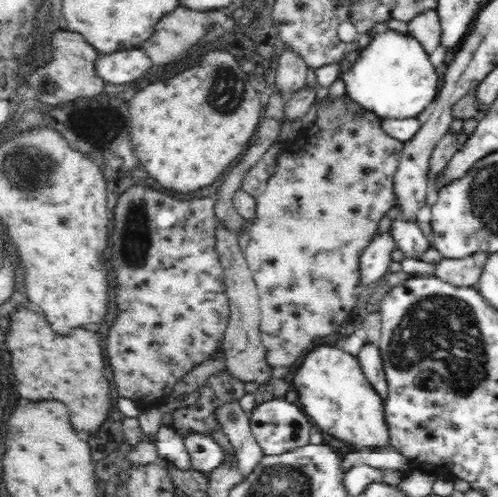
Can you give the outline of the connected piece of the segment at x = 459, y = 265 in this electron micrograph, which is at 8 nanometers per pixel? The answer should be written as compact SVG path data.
M472 255L459 259L443 258L436 264L432 276L454 286L476 287L482 271L480 266L474 262Z

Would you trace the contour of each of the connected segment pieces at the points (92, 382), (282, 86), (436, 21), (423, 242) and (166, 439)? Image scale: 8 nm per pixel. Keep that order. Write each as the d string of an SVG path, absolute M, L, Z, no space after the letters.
M20 308L12 314L12 326L6 336L6 346L12 358L16 390L20 396L36 402L36 398L52 398L64 402L70 410L76 430L96 435L111 416L110 386L106 364L95 329L76 328L74 336L58 336L44 316Z
M286 49L278 60L276 68L275 89L284 93L284 96L306 86L306 73L309 66L305 60L291 49Z
M437 9L416 15L409 23L411 34L424 47L426 53L434 52L440 45L441 22Z
M394 219L389 233L406 259L421 260L421 256L430 248L429 238L422 233L414 220Z
M162 425L155 440L157 453L162 460L174 465L180 470L190 468L190 455L184 444L184 439L171 427Z

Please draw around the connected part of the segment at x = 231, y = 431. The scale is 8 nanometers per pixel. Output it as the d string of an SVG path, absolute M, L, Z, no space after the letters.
M234 401L220 408L216 417L235 448L235 466L244 480L265 455L251 431L249 416L242 411L239 402Z

